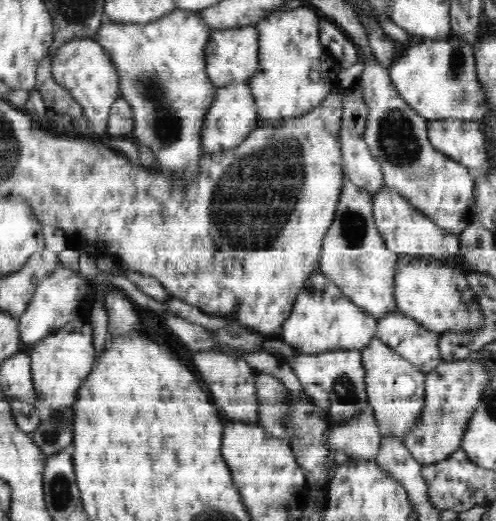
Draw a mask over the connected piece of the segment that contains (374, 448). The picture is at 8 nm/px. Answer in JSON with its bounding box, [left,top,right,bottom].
[326,405,380,460]

